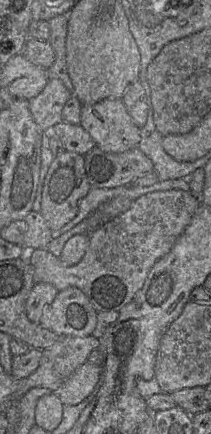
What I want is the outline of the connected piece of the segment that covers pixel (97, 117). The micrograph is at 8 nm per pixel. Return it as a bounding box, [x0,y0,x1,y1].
[79,98,140,153]

